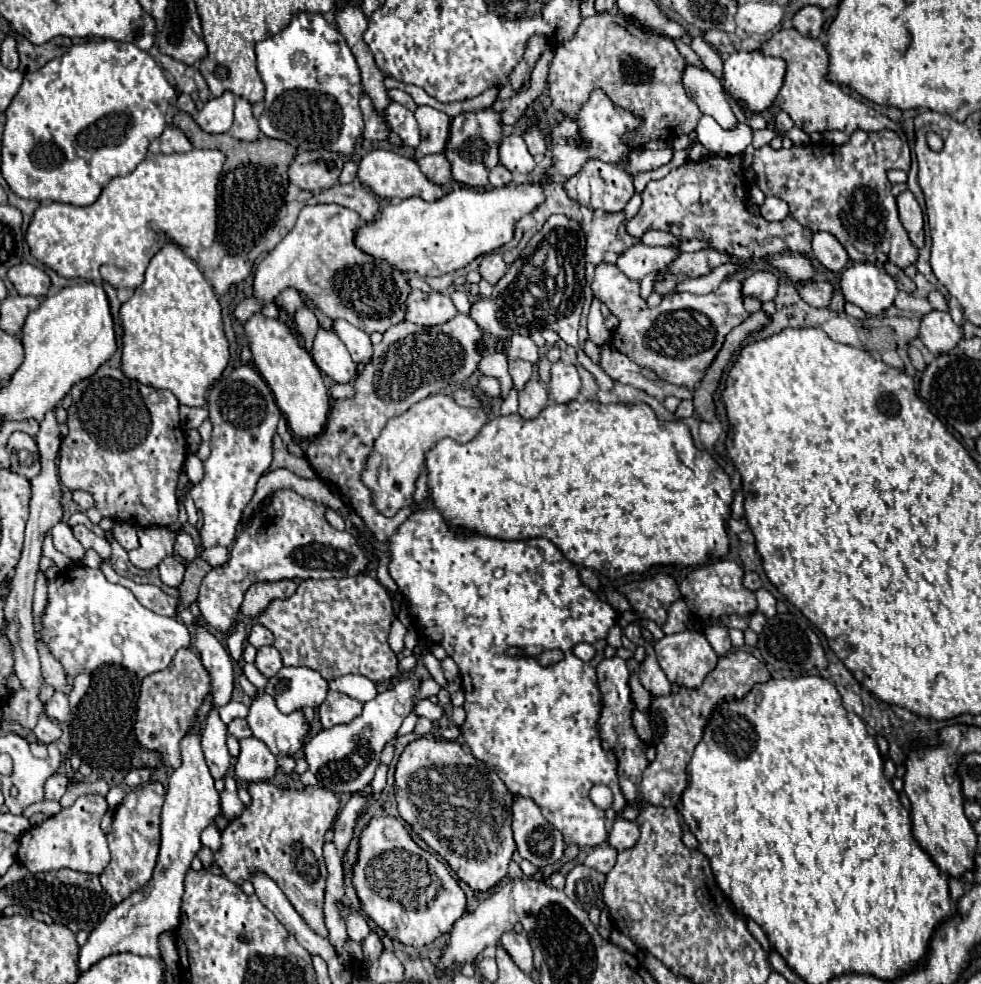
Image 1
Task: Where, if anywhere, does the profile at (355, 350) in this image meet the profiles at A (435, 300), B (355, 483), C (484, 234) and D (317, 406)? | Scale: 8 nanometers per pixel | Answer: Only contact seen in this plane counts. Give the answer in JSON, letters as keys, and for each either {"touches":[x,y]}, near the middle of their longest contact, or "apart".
{"A":"apart","B":{"touches":[371,355]},"C":"apart","D":"apart"}

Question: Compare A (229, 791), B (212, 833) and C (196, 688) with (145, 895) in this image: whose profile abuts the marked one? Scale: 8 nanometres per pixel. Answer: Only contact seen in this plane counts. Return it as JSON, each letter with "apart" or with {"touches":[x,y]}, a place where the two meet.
{"A":{"touches":[219,803]},"B":{"touches":[202,831]},"C":{"touches":[187,730]}}

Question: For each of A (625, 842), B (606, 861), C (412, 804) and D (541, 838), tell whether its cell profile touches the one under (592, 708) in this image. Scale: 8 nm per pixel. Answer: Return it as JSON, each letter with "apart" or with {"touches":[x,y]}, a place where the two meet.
{"A":{"touches":[607,834]},"B":{"touches":[596,845]},"C":{"touches":[489,767]},"D":{"touches":[543,815]}}

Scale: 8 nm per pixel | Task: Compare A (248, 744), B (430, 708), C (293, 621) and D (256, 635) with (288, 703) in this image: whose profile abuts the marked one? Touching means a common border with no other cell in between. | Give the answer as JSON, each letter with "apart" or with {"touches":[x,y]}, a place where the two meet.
{"A":"apart","B":"apart","C":{"touches":[309,667]},"D":"apart"}

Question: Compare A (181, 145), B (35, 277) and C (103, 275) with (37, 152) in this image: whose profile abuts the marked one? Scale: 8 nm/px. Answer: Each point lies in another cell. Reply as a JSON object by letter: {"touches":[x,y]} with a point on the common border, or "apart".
{"A":{"touches":[154,137]},"B":"apart","C":{"touches":[101,190]}}

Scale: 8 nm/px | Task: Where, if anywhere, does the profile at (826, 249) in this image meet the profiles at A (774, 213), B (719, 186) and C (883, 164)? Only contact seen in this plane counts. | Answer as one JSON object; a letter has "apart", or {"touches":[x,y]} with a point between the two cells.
{"A":"apart","B":{"touches":[810,243]},"C":{"touches":[837,240]}}

